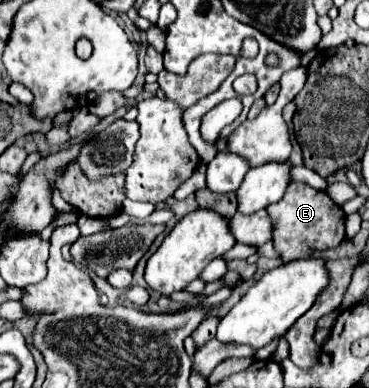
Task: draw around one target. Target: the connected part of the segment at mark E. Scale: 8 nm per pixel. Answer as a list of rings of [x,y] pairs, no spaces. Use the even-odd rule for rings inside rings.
[[[290,183],[282,201],[270,205],[266,211],[272,219],[272,243],[282,263],[310,259],[316,251],[334,249],[346,239],[344,211],[328,197],[326,191],[316,191],[304,183]]]

